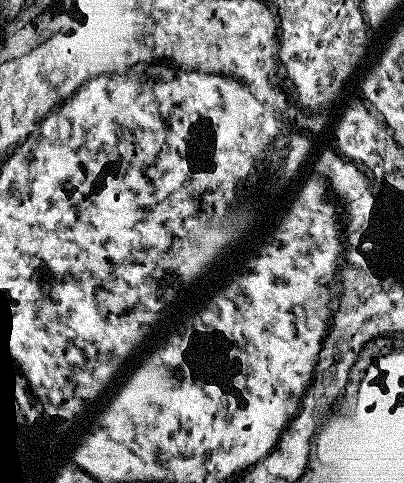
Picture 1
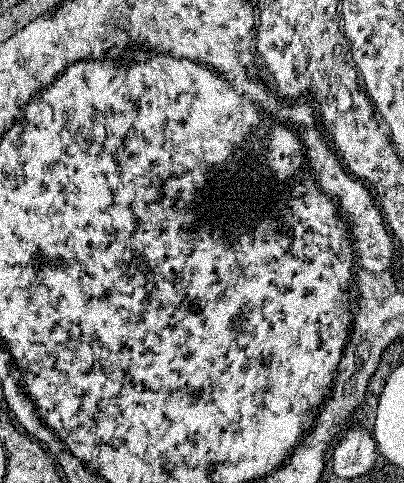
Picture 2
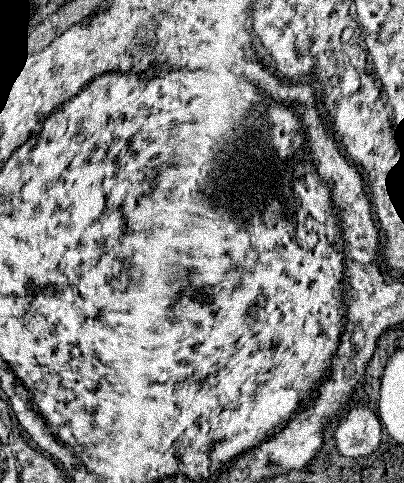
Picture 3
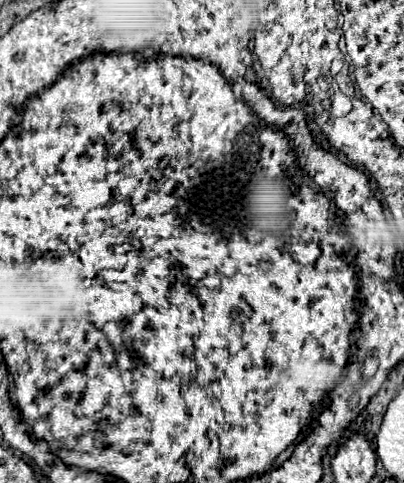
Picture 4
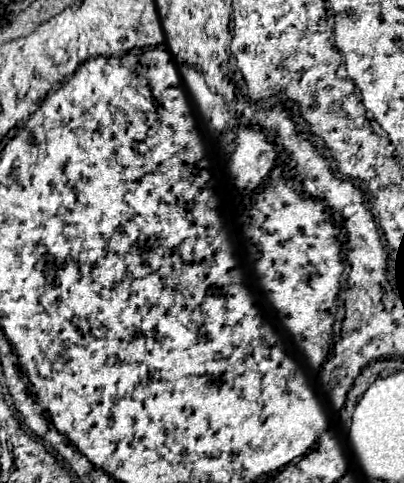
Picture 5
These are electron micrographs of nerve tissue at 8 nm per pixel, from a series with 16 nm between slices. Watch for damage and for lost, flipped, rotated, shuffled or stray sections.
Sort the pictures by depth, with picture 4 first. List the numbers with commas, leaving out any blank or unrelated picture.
4, 3, 2, 1, 5

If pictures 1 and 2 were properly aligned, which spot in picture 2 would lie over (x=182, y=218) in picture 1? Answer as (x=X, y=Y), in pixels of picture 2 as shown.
(x=145, y=203)

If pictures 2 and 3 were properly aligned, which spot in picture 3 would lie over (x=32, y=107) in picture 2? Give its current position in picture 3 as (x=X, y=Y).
(x=50, y=120)

